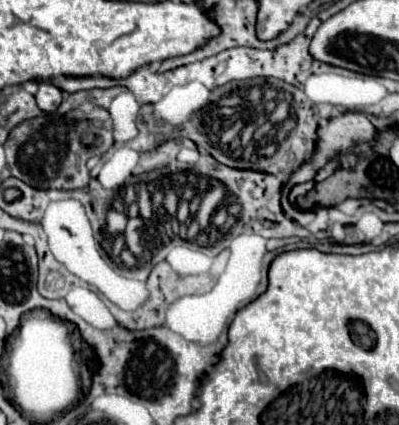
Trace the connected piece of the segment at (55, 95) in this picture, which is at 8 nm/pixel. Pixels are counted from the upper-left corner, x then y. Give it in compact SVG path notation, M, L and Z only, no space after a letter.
M42 82L38 92L36 92L36 102L38 102L38 108L46 114L52 114L56 112L56 108L60 106L62 102L62 90L56 88L54 84L46 84Z

